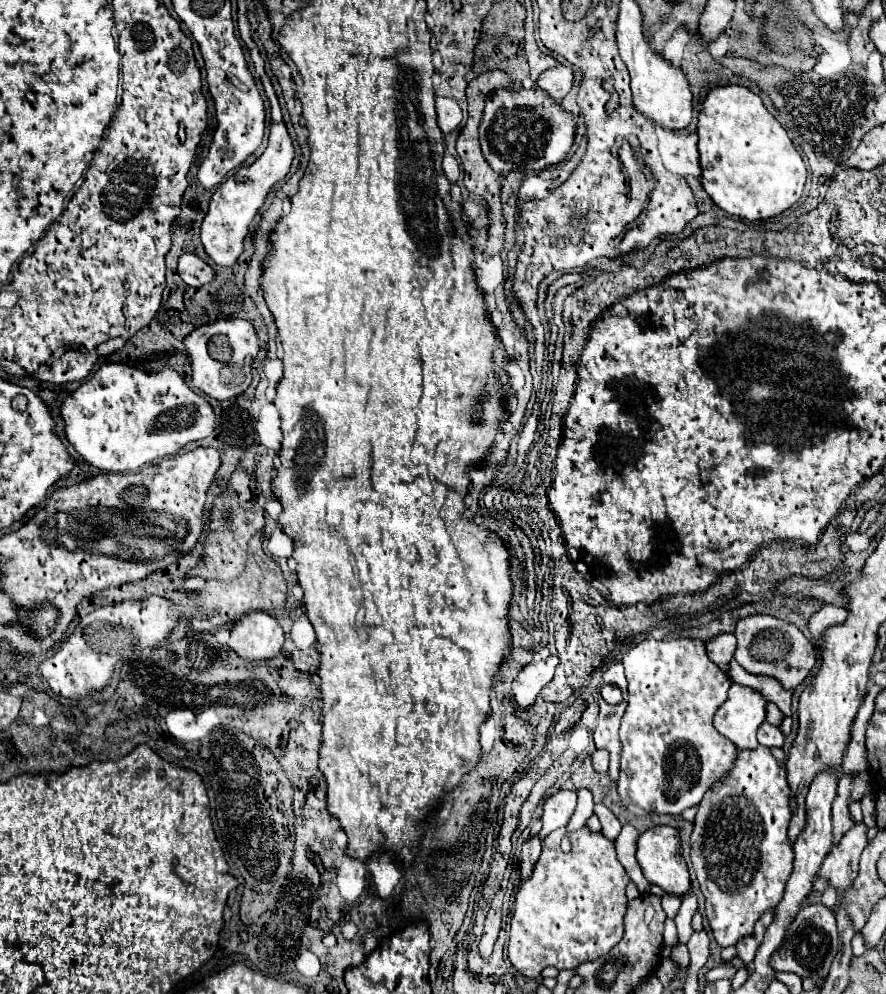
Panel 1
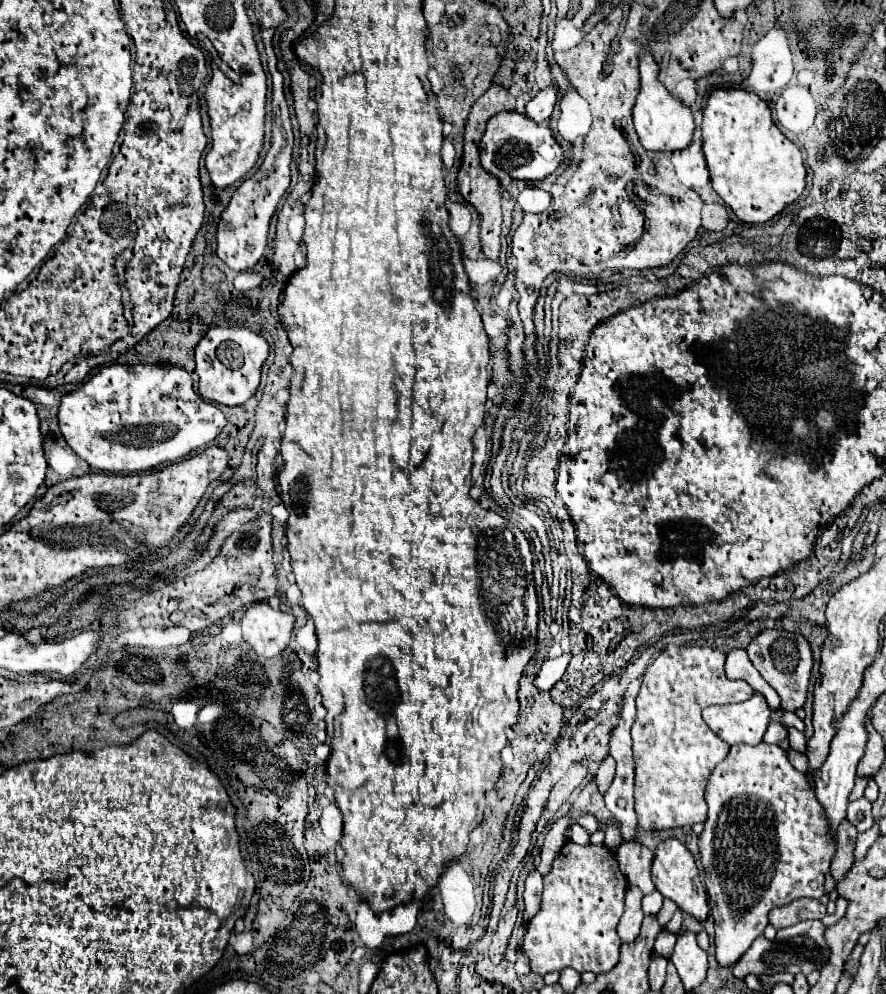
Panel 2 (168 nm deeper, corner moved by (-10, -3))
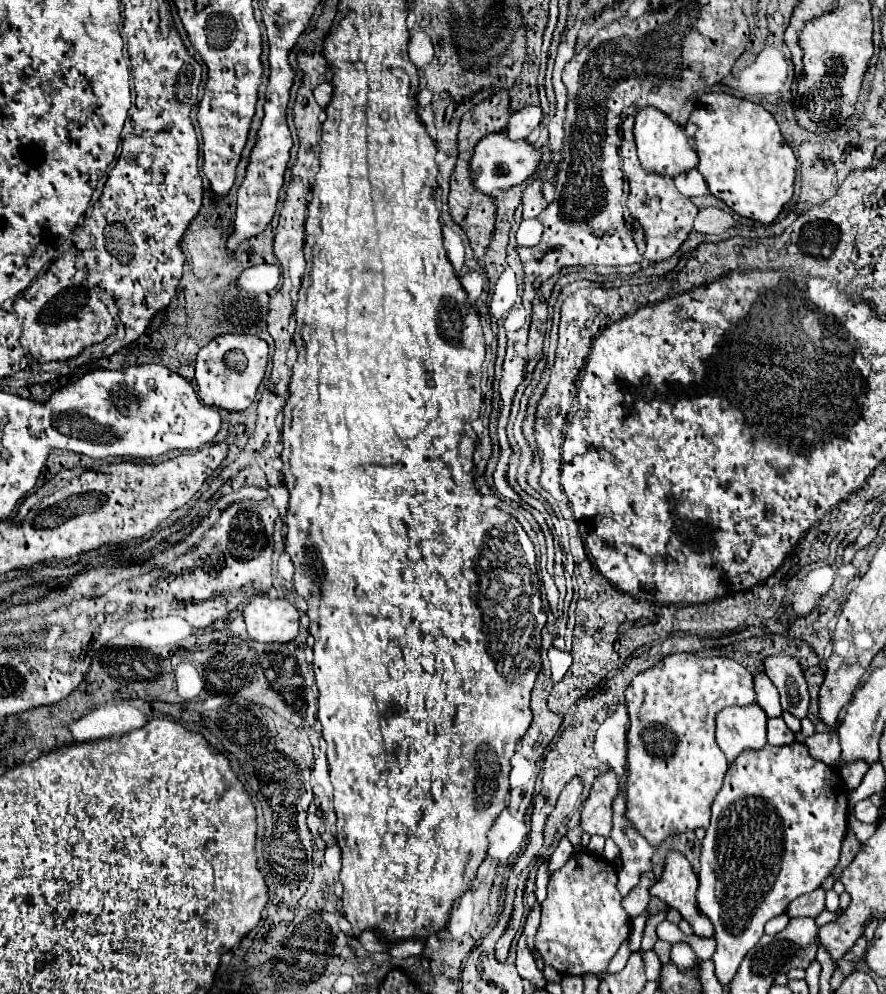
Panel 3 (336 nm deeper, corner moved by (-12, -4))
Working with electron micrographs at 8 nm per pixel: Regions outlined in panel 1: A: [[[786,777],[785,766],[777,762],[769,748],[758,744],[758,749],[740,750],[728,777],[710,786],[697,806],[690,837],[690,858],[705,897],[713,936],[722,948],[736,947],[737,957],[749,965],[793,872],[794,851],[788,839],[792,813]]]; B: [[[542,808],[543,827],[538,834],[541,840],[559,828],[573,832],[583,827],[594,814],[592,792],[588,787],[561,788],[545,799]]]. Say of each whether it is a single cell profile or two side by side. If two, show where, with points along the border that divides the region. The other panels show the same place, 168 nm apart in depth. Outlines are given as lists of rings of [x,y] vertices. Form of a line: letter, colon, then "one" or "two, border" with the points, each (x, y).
A: two, border (774, 909), (770, 908), (766, 911), (756, 921), (751, 931), (734, 946)
B: two, border (575, 789), (576, 804), (566, 827)

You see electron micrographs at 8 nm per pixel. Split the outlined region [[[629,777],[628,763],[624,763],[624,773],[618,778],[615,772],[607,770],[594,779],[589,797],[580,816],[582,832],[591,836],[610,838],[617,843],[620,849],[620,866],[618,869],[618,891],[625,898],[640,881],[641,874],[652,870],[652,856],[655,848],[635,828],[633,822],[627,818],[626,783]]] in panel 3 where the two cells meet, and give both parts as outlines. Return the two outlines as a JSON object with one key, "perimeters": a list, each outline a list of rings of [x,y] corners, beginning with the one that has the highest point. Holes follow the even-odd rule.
{"perimeters":[[[[628,763],[619,781],[618,794],[612,801],[612,829],[610,839],[620,849],[618,869],[618,891],[625,898],[640,881],[641,874],[652,870],[652,856],[655,848],[627,818],[626,783],[629,777]]],[[[607,770],[594,779],[580,816],[582,832],[591,836],[610,838],[612,801],[618,794],[619,781],[620,778],[611,770]]]]}

